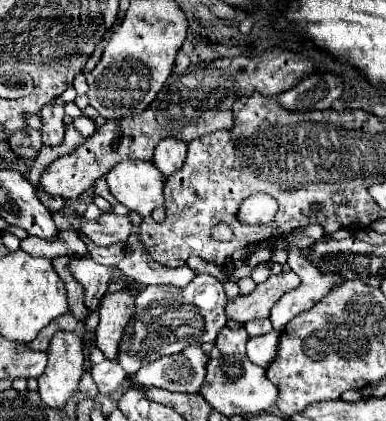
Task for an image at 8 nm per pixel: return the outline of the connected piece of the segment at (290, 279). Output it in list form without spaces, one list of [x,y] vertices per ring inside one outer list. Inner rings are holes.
[[[290,270],[282,272],[278,276],[270,276],[266,282],[258,284],[254,292],[250,294],[238,294],[234,298],[228,298],[226,302],[226,314],[228,320],[236,322],[248,322],[256,318],[268,318],[272,306],[278,302],[278,298],[296,288],[300,284],[300,278]]]

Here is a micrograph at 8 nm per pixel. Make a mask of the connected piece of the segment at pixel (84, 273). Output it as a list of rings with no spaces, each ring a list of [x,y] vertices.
[[[72,258],[70,260],[70,270],[76,276],[76,280],[80,280],[84,284],[86,306],[90,310],[94,310],[100,304],[100,300],[106,294],[106,290],[108,290],[110,266],[96,264],[90,258]]]

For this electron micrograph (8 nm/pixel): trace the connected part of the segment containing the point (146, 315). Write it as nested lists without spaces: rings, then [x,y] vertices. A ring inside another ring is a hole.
[[[198,274],[184,288],[172,284],[146,286],[136,296],[136,312],[122,336],[120,354],[118,354],[120,366],[126,370],[128,376],[134,376],[140,366],[154,362],[160,356],[178,354],[188,346],[214,342],[220,328],[226,326],[224,302],[226,302],[226,294],[222,290],[222,284],[210,274]],[[198,282],[208,282],[208,286]]]

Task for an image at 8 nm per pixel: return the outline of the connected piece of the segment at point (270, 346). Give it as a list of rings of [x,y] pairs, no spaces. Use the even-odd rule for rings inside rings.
[[[272,330],[272,332],[264,334],[264,336],[250,338],[250,340],[248,340],[246,356],[248,356],[254,364],[266,368],[266,366],[270,364],[270,360],[276,356],[276,346],[278,346],[278,342],[280,342],[280,332],[276,332],[276,330]]]

